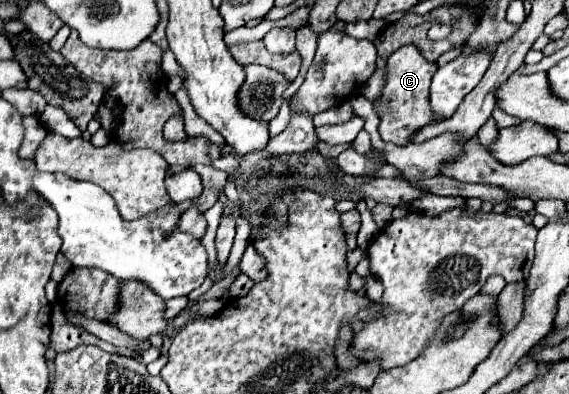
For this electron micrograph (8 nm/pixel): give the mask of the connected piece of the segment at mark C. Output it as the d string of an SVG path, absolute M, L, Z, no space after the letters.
M406 45L386 61L386 83L380 91L380 99L388 101L388 107L380 113L378 133L382 141L390 141L394 145L408 145L412 135L428 123L434 123L436 117L430 109L430 79L436 73L436 63L422 59L418 49Z

